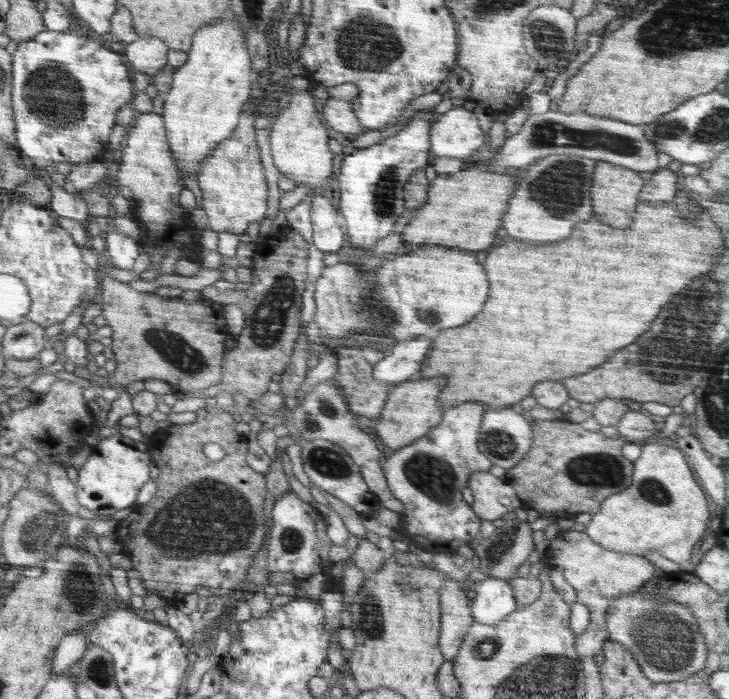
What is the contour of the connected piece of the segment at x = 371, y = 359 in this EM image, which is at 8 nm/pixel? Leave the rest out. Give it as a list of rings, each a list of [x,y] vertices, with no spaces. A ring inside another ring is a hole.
[[[375,345],[341,347],[335,350],[337,357],[337,373],[333,376],[336,384],[340,384],[342,392],[346,393],[350,408],[356,415],[366,416],[370,419],[380,418],[385,400],[389,392],[395,387],[392,383],[383,383],[373,377],[373,366],[385,356],[384,352]],[[354,384],[354,386],[348,386]],[[358,388],[358,390],[354,390]]]

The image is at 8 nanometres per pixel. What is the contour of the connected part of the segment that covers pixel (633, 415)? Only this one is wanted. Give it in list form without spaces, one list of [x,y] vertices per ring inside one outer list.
[[[629,410],[614,425],[618,428],[618,433],[628,442],[647,442],[648,438],[655,439],[660,431],[661,425],[655,423],[650,417],[643,413]]]

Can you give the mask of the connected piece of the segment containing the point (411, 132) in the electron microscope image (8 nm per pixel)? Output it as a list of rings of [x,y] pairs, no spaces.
[[[434,108],[419,110],[412,121],[392,137],[376,136],[370,148],[358,150],[346,156],[342,172],[337,180],[337,201],[345,217],[349,233],[348,247],[373,248],[382,238],[393,233],[396,218],[404,212],[405,200],[402,200],[402,188],[419,169],[428,165],[428,152],[432,150],[431,130],[436,121],[432,121]]]

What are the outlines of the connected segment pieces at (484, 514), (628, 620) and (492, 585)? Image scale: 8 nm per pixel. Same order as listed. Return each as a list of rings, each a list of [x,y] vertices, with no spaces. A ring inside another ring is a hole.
[[[488,471],[472,474],[469,488],[474,496],[474,512],[482,520],[500,524],[508,512],[525,506],[506,479],[498,478]]]
[[[655,577],[640,590],[615,598],[607,610],[606,630],[610,641],[618,642],[633,654],[649,680],[680,682],[705,669],[709,648],[692,609],[669,600],[662,602],[662,586],[662,580]]]
[[[490,577],[479,581],[471,597],[473,620],[476,623],[496,626],[517,609],[516,595],[507,579]]]

